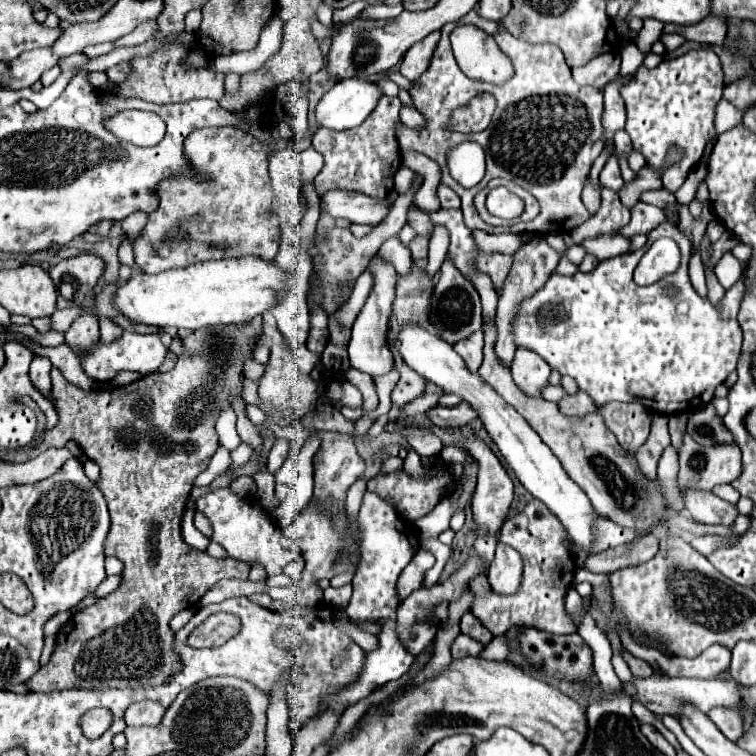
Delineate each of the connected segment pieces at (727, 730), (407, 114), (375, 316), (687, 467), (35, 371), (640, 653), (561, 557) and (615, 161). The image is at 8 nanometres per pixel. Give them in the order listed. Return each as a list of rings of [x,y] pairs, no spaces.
[[[713,708],[709,712],[709,718],[729,740],[739,740],[743,736],[743,720],[741,720],[741,714],[737,710]]]
[[[407,106],[401,108],[401,122],[409,128],[423,128],[425,126],[425,118],[417,110],[407,108]]]
[[[377,254],[369,260],[367,270],[373,274],[373,288],[353,324],[353,334],[349,340],[349,362],[353,368],[361,372],[367,372],[371,376],[381,376],[393,368],[393,354],[389,350],[387,334],[389,334],[389,318],[393,310],[393,300],[395,300],[397,272],[389,262],[381,260]]]
[[[685,436],[679,454],[679,482],[683,486],[713,490],[717,484],[729,484],[741,474],[741,450],[733,444],[717,444],[705,448]]]
[[[35,354],[33,362],[31,362],[31,368],[29,368],[31,382],[33,382],[35,388],[37,388],[41,394],[45,394],[47,398],[51,398],[51,378],[49,378],[51,366],[53,366],[53,364],[51,364],[49,358]]]
[[[629,636],[621,638],[623,646],[637,658],[647,660],[651,666],[655,664],[661,672],[665,672],[665,676],[681,676],[681,678],[717,678],[721,672],[729,670],[729,662],[731,662],[731,650],[719,644],[713,644],[709,650],[705,650],[703,654],[699,654],[697,658],[689,660],[689,658],[665,658],[663,654],[651,650],[651,648],[639,648],[637,644],[633,644],[633,640],[629,640]]]
[[[539,500],[527,502],[527,506],[513,518],[509,518],[499,532],[499,540],[511,548],[515,548],[523,558],[523,576],[519,590],[513,596],[501,596],[493,590],[489,596],[477,596],[473,592],[473,604],[471,614],[493,634],[501,636],[511,626],[523,626],[531,624],[535,628],[555,632],[555,634],[573,634],[577,630],[577,624],[571,620],[571,616],[565,612],[565,592],[573,584],[573,570],[575,562],[571,552],[565,548],[565,528],[561,528],[561,522],[541,504]]]
[[[611,156],[605,164],[605,168],[601,170],[601,176],[599,176],[601,184],[605,188],[611,188],[615,192],[619,192],[623,188],[623,178],[621,178],[621,172],[619,172],[619,156]]]

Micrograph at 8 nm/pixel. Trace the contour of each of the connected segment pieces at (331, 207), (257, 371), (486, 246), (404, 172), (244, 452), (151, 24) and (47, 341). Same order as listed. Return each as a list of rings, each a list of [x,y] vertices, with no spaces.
[[[331,190],[321,198],[321,206],[331,216],[347,218],[351,224],[377,226],[391,210],[391,200],[373,200],[373,196],[361,196],[361,192]]]
[[[253,358],[245,360],[245,364],[243,364],[243,376],[251,378],[251,380],[259,380],[259,376],[263,374],[263,370],[265,370],[265,366],[259,364],[259,362],[255,362]]]
[[[473,230],[473,238],[477,240],[477,248],[481,252],[499,252],[499,254],[513,254],[517,252],[525,242],[517,234],[487,234],[481,230]]]
[[[401,166],[401,168],[395,172],[395,176],[393,176],[393,190],[395,190],[397,194],[407,192],[407,190],[411,188],[411,184],[413,184],[413,182],[411,182],[413,176],[415,176],[413,170],[409,170],[407,166]]]
[[[243,442],[243,444],[239,446],[239,450],[237,450],[237,452],[231,452],[231,458],[233,458],[233,464],[231,464],[231,468],[243,466],[243,464],[245,464],[245,462],[251,458],[251,454],[253,454],[253,448],[251,448],[251,444]]]
[[[149,20],[149,22],[143,22],[143,24],[139,24],[131,34],[127,34],[127,36],[123,36],[123,38],[119,38],[117,42],[115,42],[115,48],[129,48],[129,46],[139,46],[139,44],[143,44],[143,42],[147,42],[153,34],[155,30],[155,20]]]
[[[45,332],[45,334],[37,334],[35,338],[31,338],[37,346],[59,346],[59,344],[63,344],[65,342],[65,338],[63,338],[65,334],[61,334],[61,332]]]

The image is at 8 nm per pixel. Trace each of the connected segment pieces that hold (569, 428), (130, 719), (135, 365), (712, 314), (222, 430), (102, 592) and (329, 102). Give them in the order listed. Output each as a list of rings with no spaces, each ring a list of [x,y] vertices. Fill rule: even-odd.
[[[495,318],[483,322],[485,330],[485,358],[479,368],[481,378],[497,390],[499,396],[503,396],[513,408],[527,420],[531,428],[541,436],[541,440],[553,450],[553,454],[561,460],[565,472],[569,478],[579,484],[579,488],[589,496],[593,508],[597,514],[621,524],[621,526],[633,526],[637,532],[645,532],[651,526],[659,524],[665,516],[665,500],[659,490],[657,480],[647,480],[637,466],[637,460],[633,454],[627,454],[621,450],[617,438],[605,428],[603,418],[599,414],[587,414],[585,418],[569,418],[559,412],[555,402],[547,400],[533,400],[533,396],[525,396],[511,378],[509,368],[497,360],[497,354],[493,352],[493,340],[495,340]]]
[[[143,700],[143,702],[135,702],[127,708],[125,722],[127,722],[127,726],[157,726],[157,724],[161,724],[163,714],[165,714],[165,708],[161,708],[161,704]]]
[[[123,332],[121,338],[103,344],[99,342],[97,348],[93,348],[87,356],[79,356],[81,360],[81,368],[87,374],[89,380],[93,382],[109,382],[113,380],[119,372],[123,370],[133,370],[139,374],[149,374],[149,372],[157,372],[157,368],[163,364],[167,356],[167,348],[163,346],[163,342],[159,340],[157,334],[135,334],[135,332]]]
[[[663,222],[653,232],[649,232],[647,244],[637,252],[603,260],[587,274],[551,274],[545,286],[521,304],[515,320],[515,344],[537,352],[551,368],[559,370],[561,374],[569,374],[577,382],[579,390],[585,390],[597,402],[597,406],[609,402],[627,402],[627,398],[633,400],[637,396],[639,400],[653,400],[653,404],[657,404],[657,410],[653,410],[655,414],[669,416],[693,410],[695,406],[701,406],[703,400],[707,404],[713,398],[715,388],[737,368],[743,340],[741,326],[737,324],[737,312],[745,294],[745,274],[731,286],[731,292],[725,294],[723,302],[713,308],[713,304],[701,298],[691,286],[687,274],[691,252],[691,240],[683,236],[671,222]],[[661,236],[673,238],[677,242],[681,250],[681,268],[673,276],[663,278],[653,286],[637,286],[633,282],[633,270],[649,246]],[[667,286],[675,286],[677,294],[667,296]]]
[[[231,406],[221,410],[219,420],[215,424],[215,430],[217,430],[221,446],[225,446],[227,450],[235,450],[241,444],[241,438],[239,438],[237,430],[235,430],[235,412],[233,412]]]
[[[107,576],[107,580],[93,592],[93,596],[99,600],[99,598],[105,598],[107,594],[111,594],[117,586],[119,586],[119,582],[121,582],[121,578],[119,576],[115,576],[115,578],[111,578],[111,576]]]
[[[345,78],[331,86],[317,106],[319,126],[345,130],[359,126],[383,96],[377,82],[365,78]]]

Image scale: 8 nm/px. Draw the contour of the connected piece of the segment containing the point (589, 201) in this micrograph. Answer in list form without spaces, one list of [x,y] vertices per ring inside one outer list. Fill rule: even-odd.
[[[585,184],[581,198],[583,198],[585,208],[591,214],[595,214],[599,210],[599,204],[601,204],[601,184]]]

